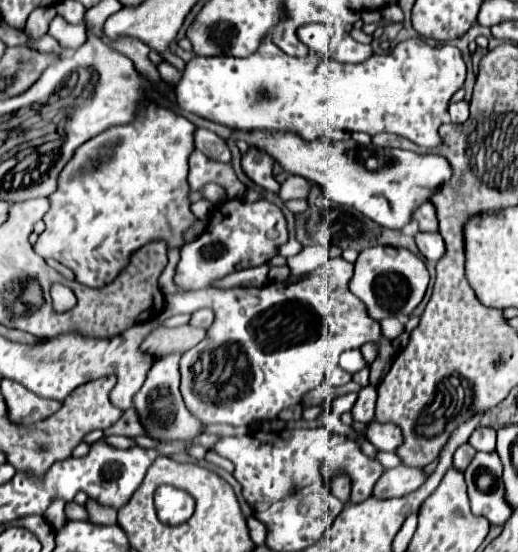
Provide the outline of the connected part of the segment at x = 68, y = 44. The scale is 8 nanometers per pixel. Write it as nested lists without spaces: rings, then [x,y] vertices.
[[[55,16],[51,26],[49,26],[49,34],[69,52],[77,50],[87,40],[86,27],[83,24],[73,26],[69,22],[65,22],[61,16]]]

